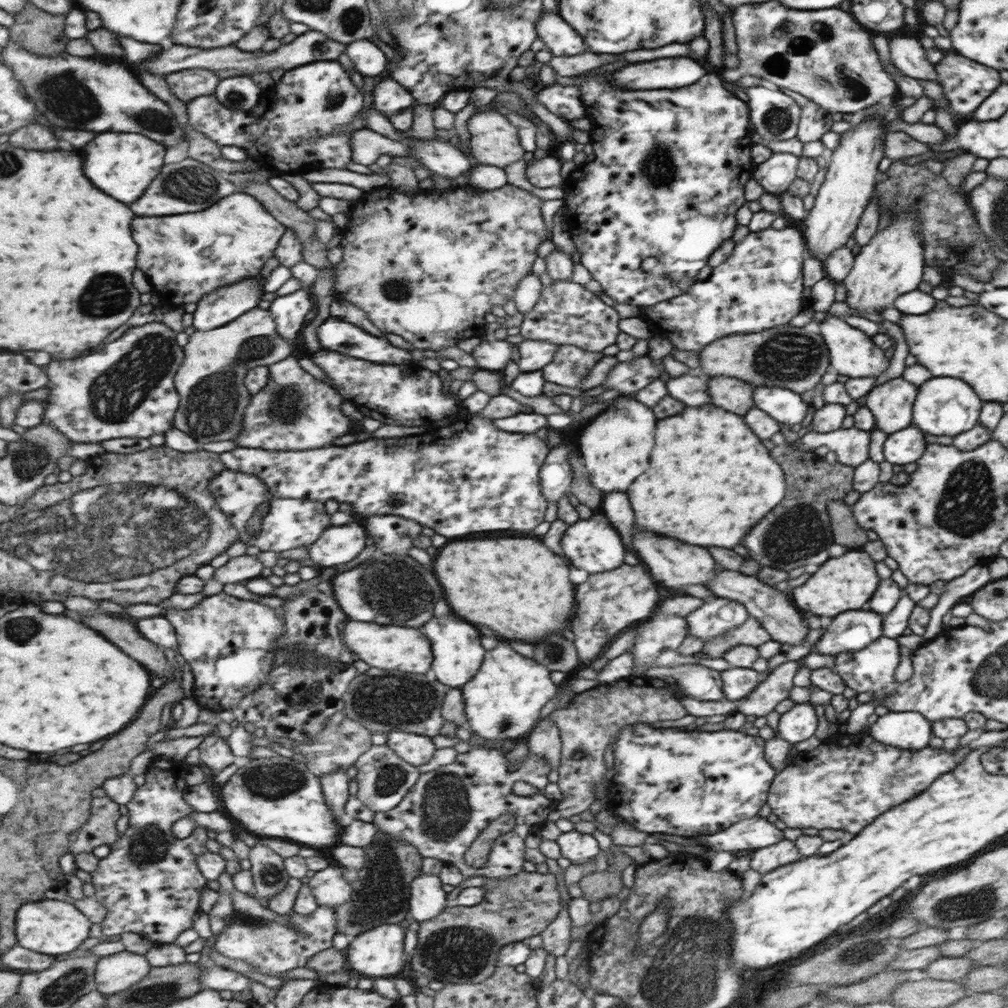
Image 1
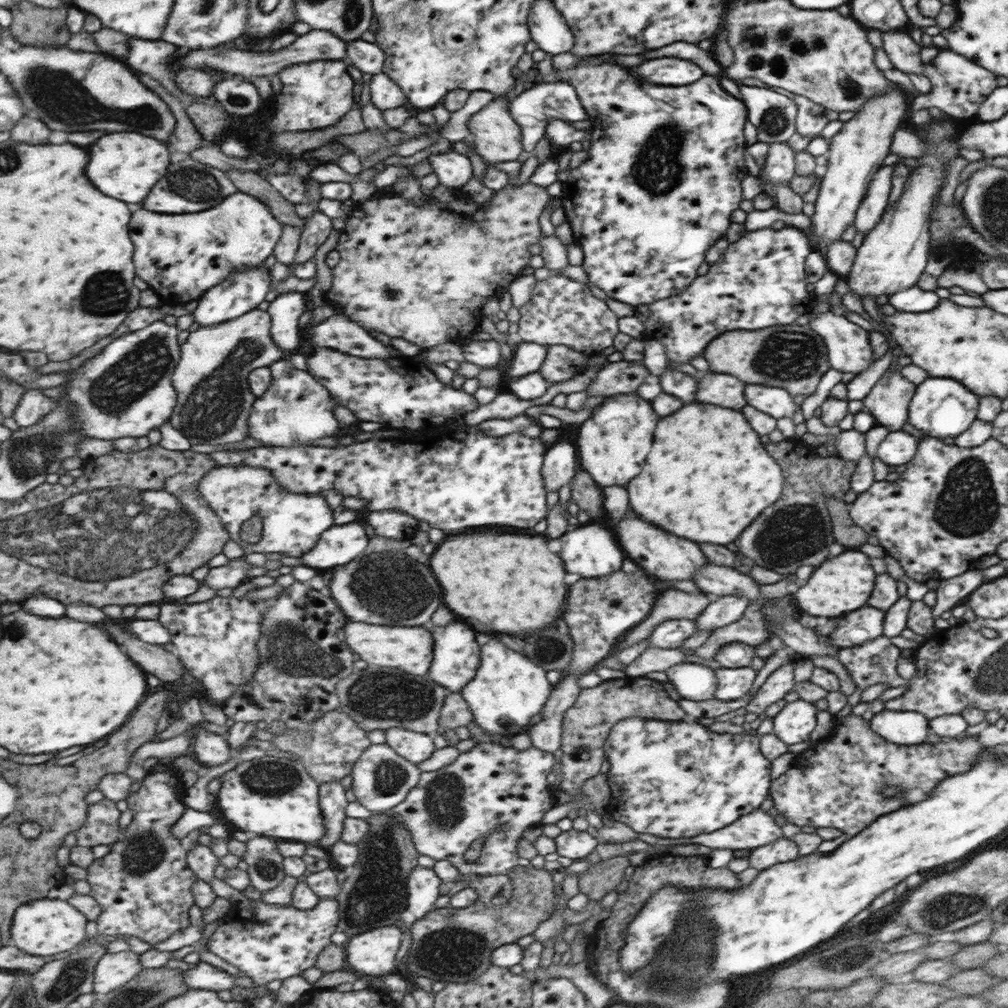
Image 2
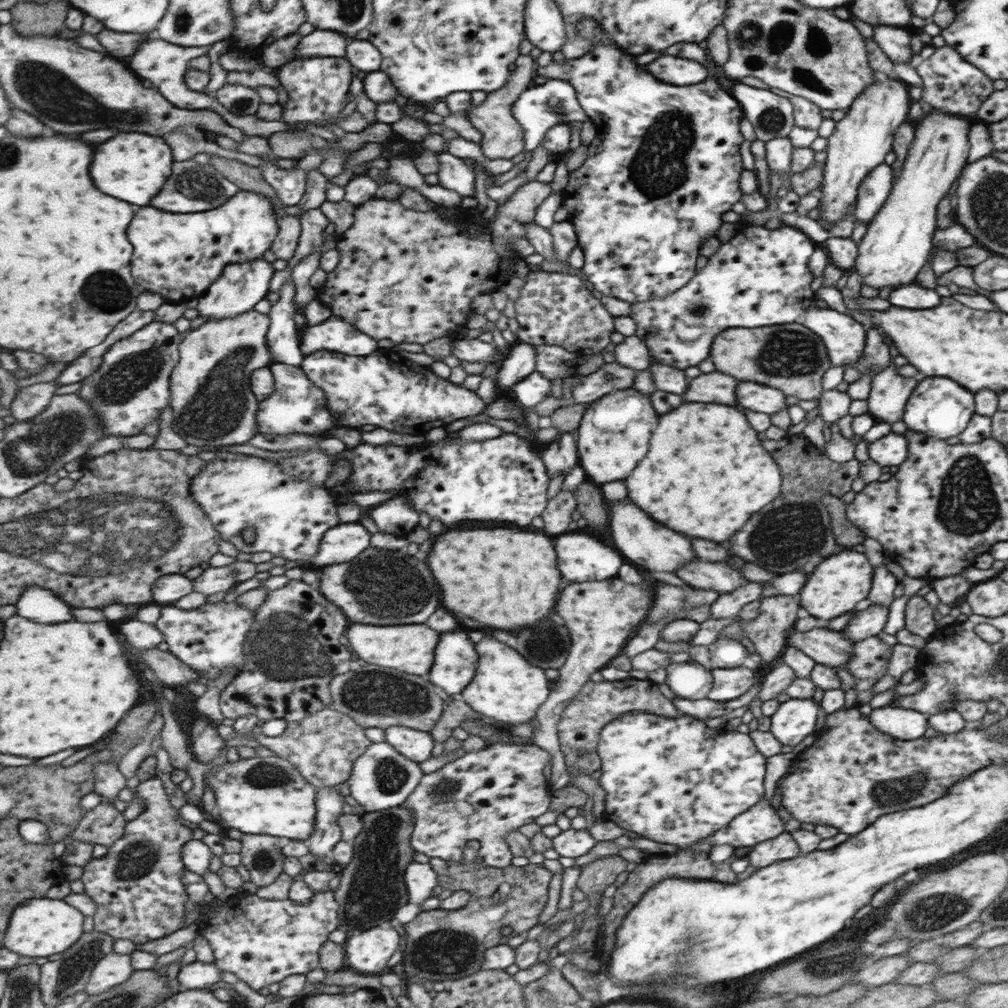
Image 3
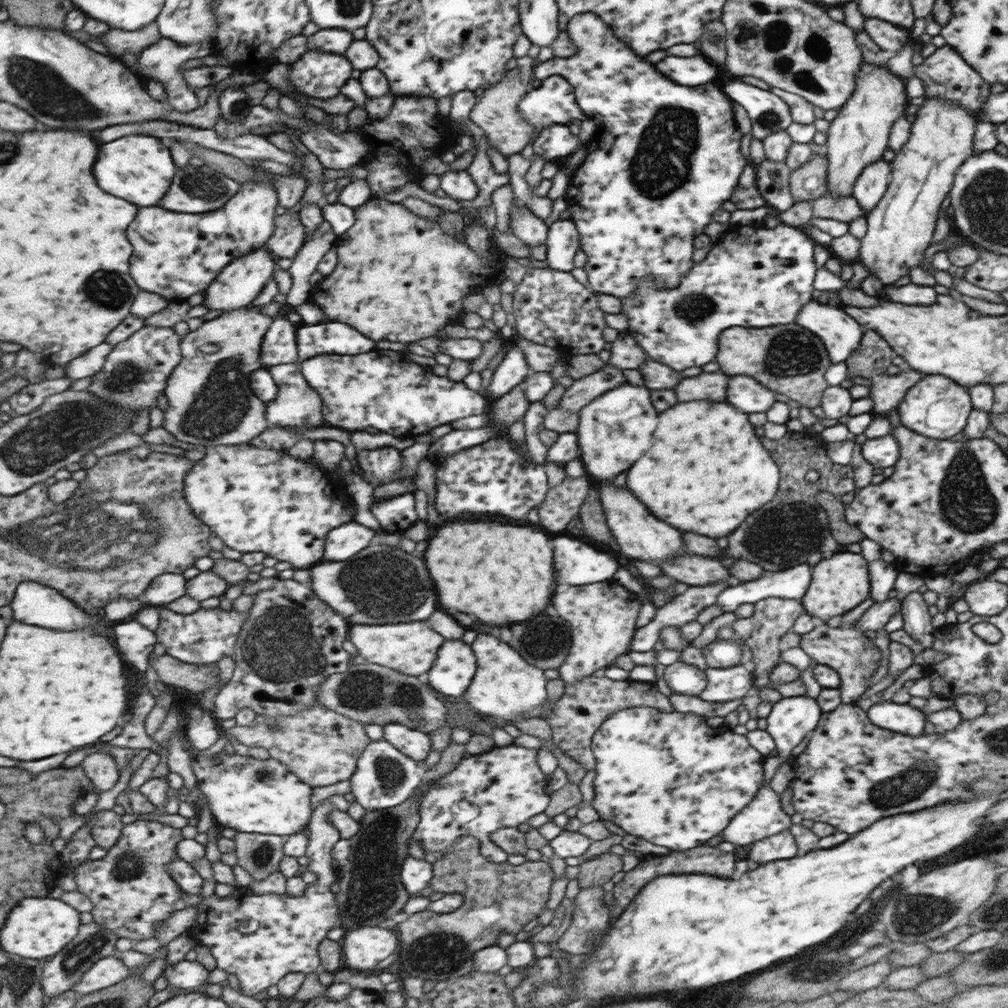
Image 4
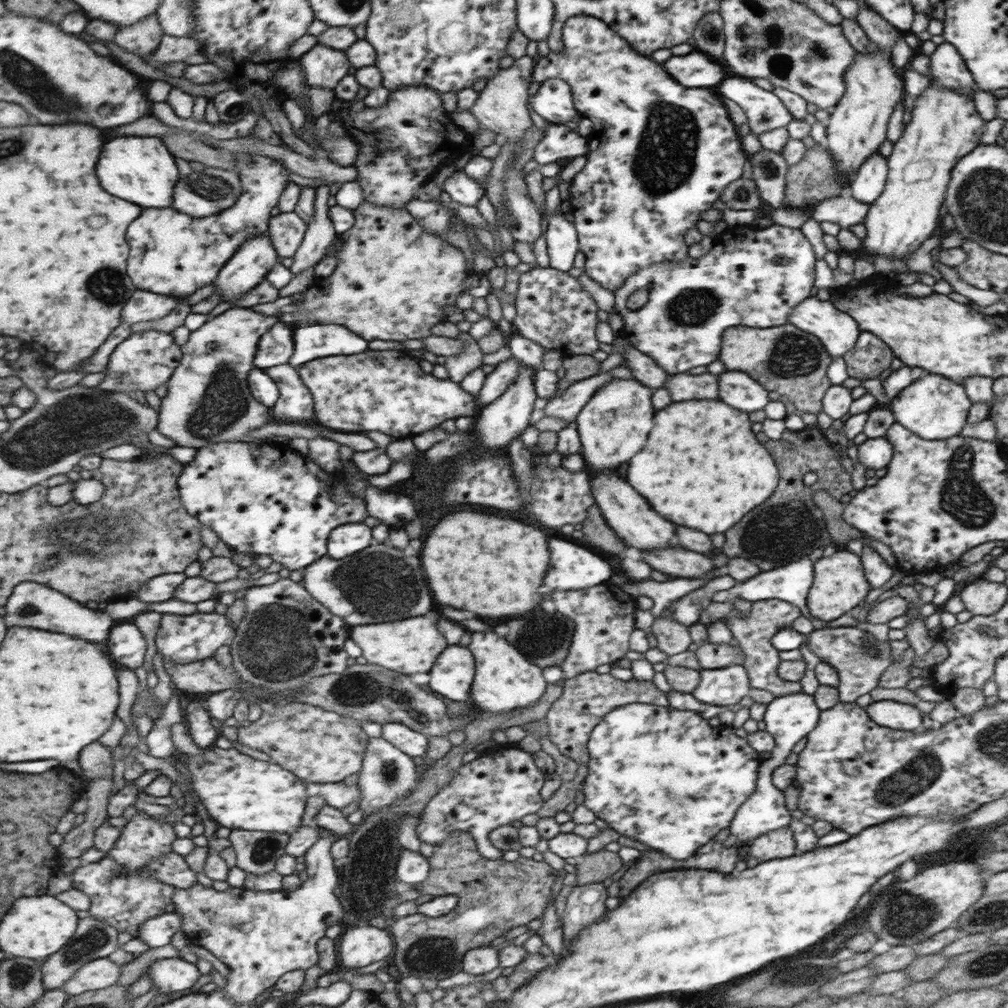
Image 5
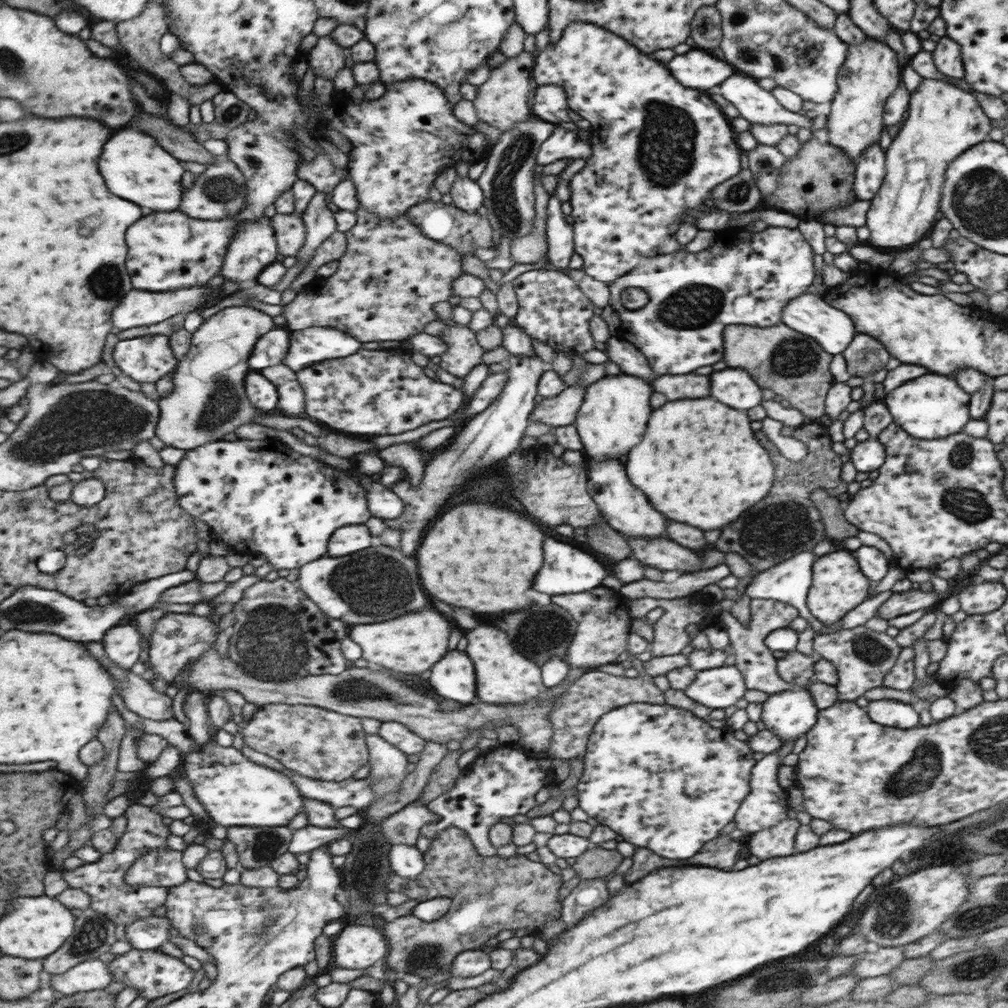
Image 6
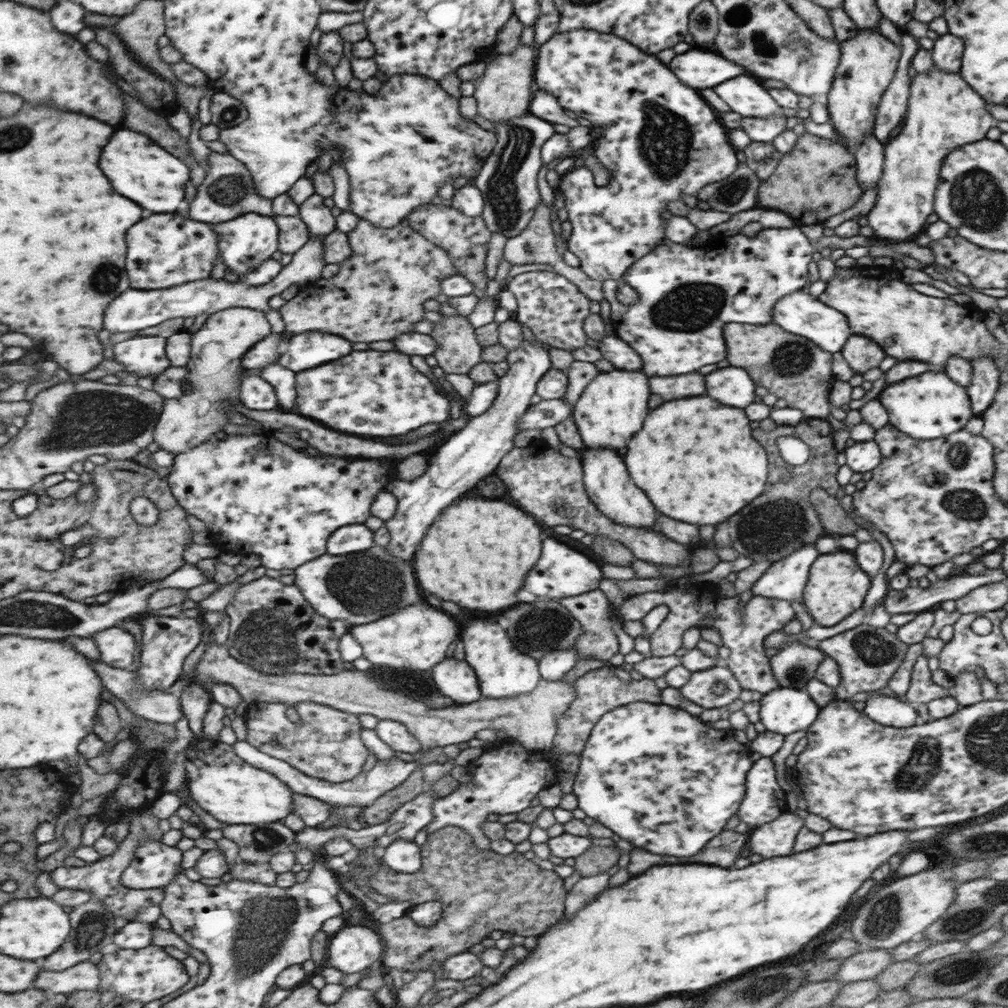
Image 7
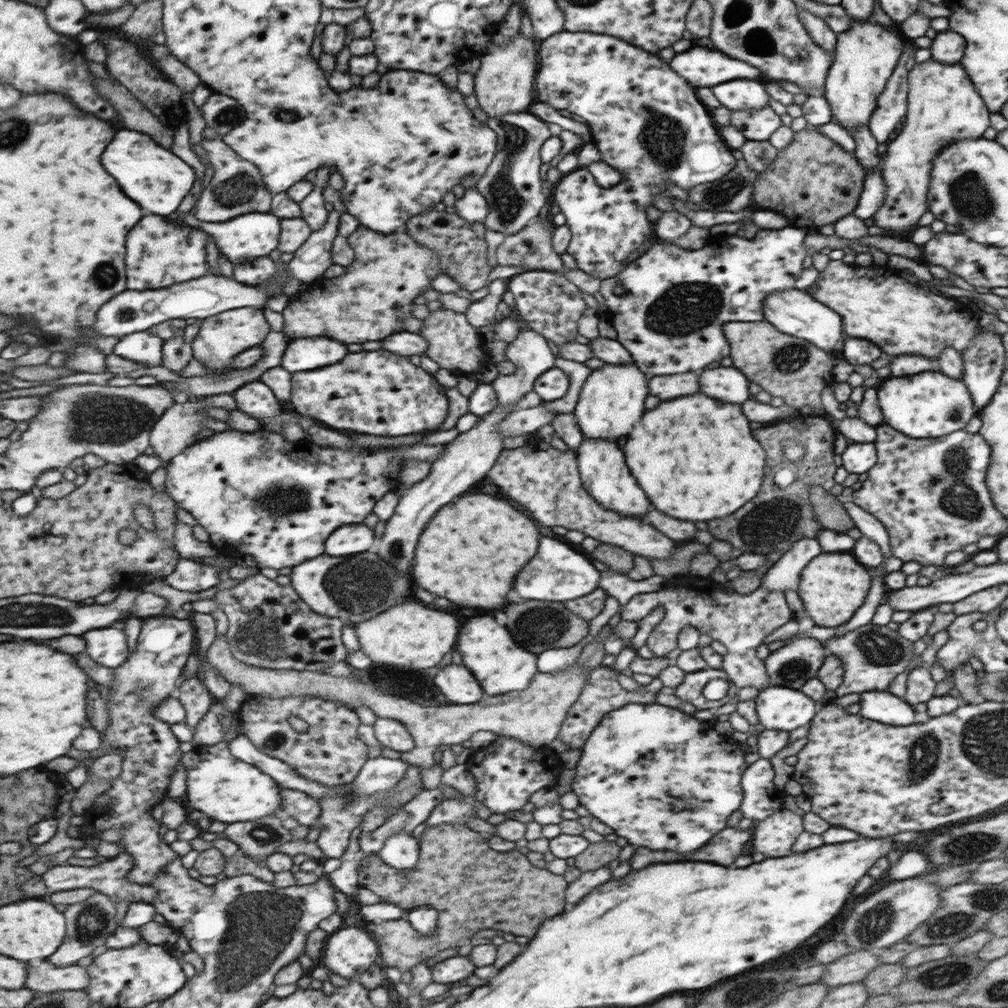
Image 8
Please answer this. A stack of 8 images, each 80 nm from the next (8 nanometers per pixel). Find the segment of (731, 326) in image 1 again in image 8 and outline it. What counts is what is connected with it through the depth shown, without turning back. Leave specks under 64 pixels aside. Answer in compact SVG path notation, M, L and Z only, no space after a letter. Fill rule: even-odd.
M787 226L777 230L759 228L751 239L729 235L717 245L705 244L697 250L685 250L671 242L658 241L614 277L600 281L598 291L606 301L604 312L609 315L610 325L615 330L615 340L647 376L683 374L705 368L711 360L727 356L727 342L721 334L725 322L763 320L761 310L766 296L793 289L793 282L801 272L801 260L805 258L803 238L803 229ZM615 286L625 289L622 296L613 293Z

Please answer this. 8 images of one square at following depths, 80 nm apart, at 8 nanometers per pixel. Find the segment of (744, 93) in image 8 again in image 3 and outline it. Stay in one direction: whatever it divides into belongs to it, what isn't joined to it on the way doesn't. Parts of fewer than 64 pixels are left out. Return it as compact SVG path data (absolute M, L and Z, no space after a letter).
M735 84L735 86L731 86L731 94L735 94L735 98L739 98L738 103L743 107L744 118L753 126L757 140L767 142L771 138L788 137L790 130L794 128L792 104L786 98L773 94L770 89Z

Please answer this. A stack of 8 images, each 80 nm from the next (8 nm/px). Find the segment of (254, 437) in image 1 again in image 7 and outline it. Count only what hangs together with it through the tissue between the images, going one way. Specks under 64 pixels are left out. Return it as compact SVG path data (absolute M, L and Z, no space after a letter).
M277 362L271 366L267 366L262 372L263 378L270 382L279 394L279 402L285 406L281 408L287 412L297 412L295 404L297 404L297 390L295 390L295 372L287 370L285 366L279 366Z

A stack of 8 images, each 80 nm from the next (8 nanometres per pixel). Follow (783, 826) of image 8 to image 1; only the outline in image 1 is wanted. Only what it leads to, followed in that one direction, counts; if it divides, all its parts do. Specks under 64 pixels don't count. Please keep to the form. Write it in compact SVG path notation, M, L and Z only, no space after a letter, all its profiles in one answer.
M783 838L771 846L752 851L749 866L762 875L773 870L773 868L777 868L777 866L801 860L801 856L797 852L798 847L794 845L794 842Z

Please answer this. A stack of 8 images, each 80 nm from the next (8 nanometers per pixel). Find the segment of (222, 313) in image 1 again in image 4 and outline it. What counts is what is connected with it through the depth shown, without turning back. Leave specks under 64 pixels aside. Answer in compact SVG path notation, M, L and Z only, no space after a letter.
M267 246L243 254L243 257L237 258L223 269L210 284L204 300L205 306L209 310L222 310L223 313L247 308L261 294L267 281L273 278L276 267L277 262L273 260L273 252Z

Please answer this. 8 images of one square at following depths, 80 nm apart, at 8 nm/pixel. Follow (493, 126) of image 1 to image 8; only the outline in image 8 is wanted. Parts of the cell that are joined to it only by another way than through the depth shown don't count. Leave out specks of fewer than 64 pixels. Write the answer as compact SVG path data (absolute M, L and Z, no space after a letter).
M521 33L515 34L505 46L487 46L483 58L479 59L478 71L472 75L473 94L476 96L478 107L487 117L497 118L503 114L519 114L526 112L533 100L531 88L535 74L535 44L533 40L524 37Z

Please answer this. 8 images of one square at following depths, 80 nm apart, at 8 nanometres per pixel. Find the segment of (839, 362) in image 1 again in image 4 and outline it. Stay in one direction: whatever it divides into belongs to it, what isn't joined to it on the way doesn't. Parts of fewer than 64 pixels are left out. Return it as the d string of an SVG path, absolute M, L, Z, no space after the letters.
M806 302L798 310L794 323L818 335L829 354L830 362L845 362L862 340L862 325L839 307Z

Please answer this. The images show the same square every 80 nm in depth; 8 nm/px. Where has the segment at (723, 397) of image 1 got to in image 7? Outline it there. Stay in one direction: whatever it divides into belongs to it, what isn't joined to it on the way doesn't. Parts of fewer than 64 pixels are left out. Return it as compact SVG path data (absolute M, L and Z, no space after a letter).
M685 374L671 378L651 378L651 394L661 396L663 400L675 400L683 396L699 396L703 394L703 376Z

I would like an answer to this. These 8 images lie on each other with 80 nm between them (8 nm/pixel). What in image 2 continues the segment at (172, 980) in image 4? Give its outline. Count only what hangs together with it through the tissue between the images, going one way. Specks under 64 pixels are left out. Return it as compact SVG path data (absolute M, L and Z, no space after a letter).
M207 962L195 963L191 970L185 971L185 983L195 990L229 990L235 985L235 978L217 966Z

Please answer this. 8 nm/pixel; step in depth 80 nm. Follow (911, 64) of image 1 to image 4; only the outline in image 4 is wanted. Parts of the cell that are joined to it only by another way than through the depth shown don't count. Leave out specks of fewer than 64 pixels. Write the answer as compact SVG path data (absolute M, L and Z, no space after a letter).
M863 18L863 29L869 35L869 39L890 56L897 54L906 44L909 45L911 38L906 30L877 18Z

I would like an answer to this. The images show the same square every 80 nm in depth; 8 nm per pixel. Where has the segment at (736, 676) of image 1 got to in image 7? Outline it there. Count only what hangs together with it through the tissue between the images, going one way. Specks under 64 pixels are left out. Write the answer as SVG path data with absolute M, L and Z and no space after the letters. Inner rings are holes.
M719 664L705 670L692 672L687 682L678 689L683 698L697 703L703 709L716 708L721 710L721 707L729 704L729 702L733 702L739 696L741 685L729 667ZM716 682L725 685L721 695L713 695L709 690L711 685Z

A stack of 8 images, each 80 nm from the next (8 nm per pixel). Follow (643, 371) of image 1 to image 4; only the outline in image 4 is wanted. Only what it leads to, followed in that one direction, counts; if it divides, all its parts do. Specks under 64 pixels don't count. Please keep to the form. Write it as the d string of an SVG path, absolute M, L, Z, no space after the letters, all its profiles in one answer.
M605 363L599 371L574 380L563 391L556 408L567 412L578 412L581 407L591 402L602 392L627 382L621 371L621 369Z

